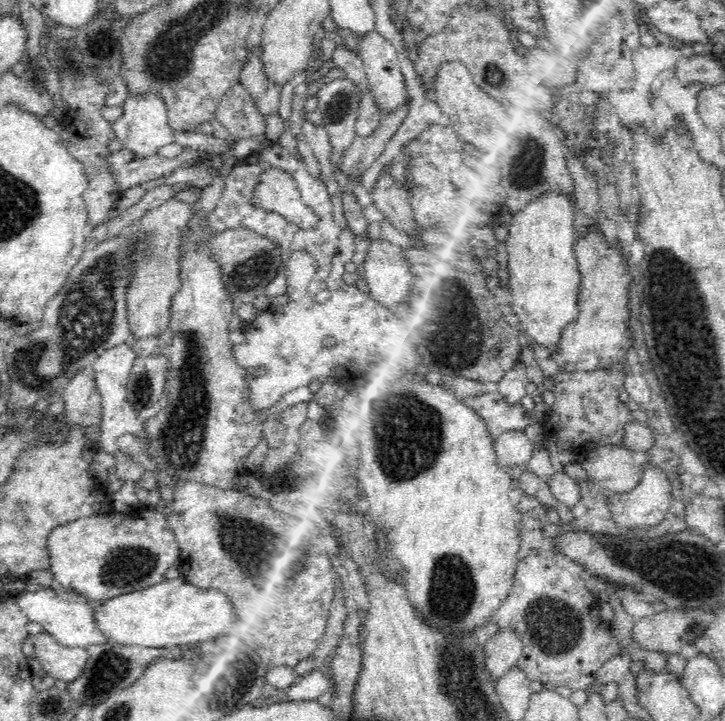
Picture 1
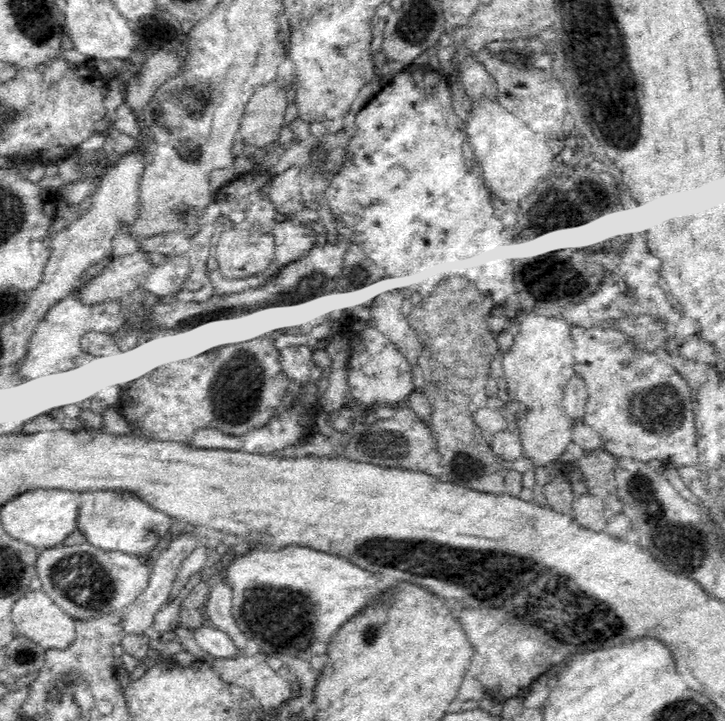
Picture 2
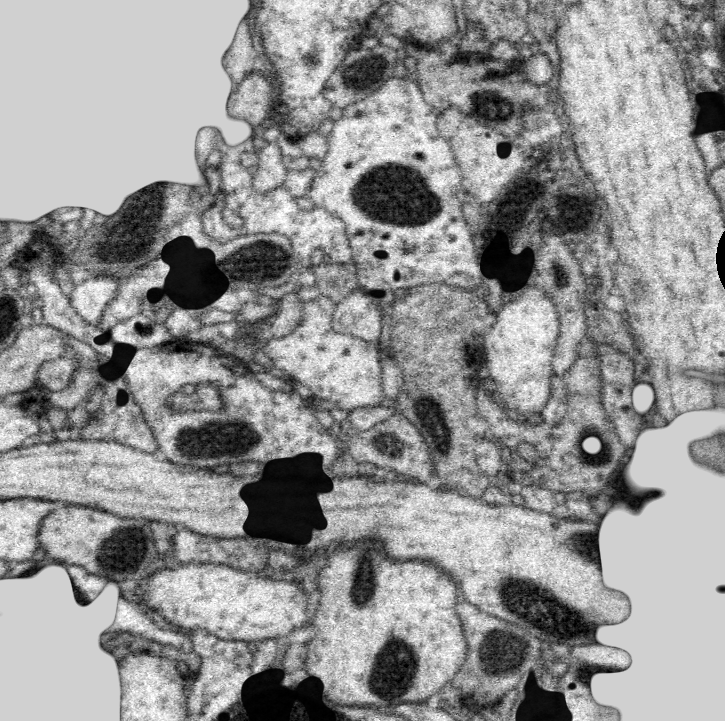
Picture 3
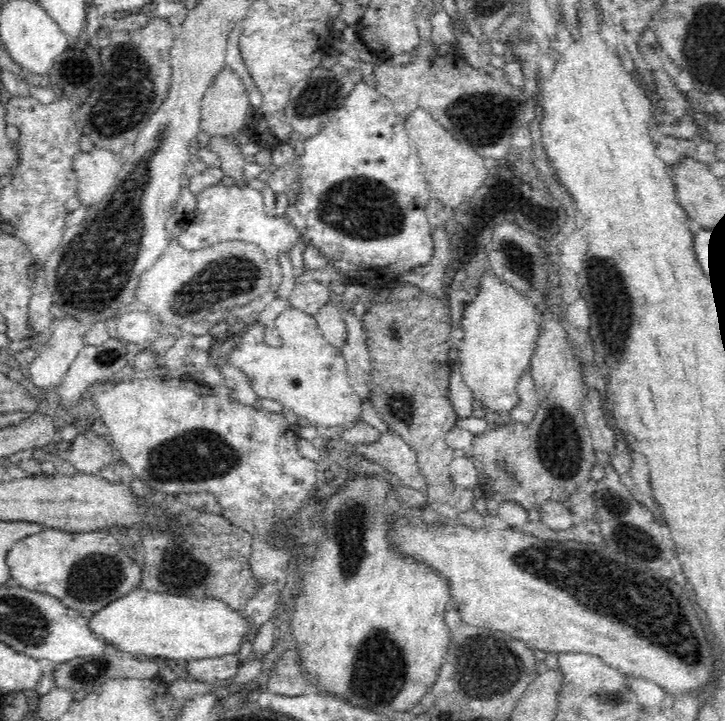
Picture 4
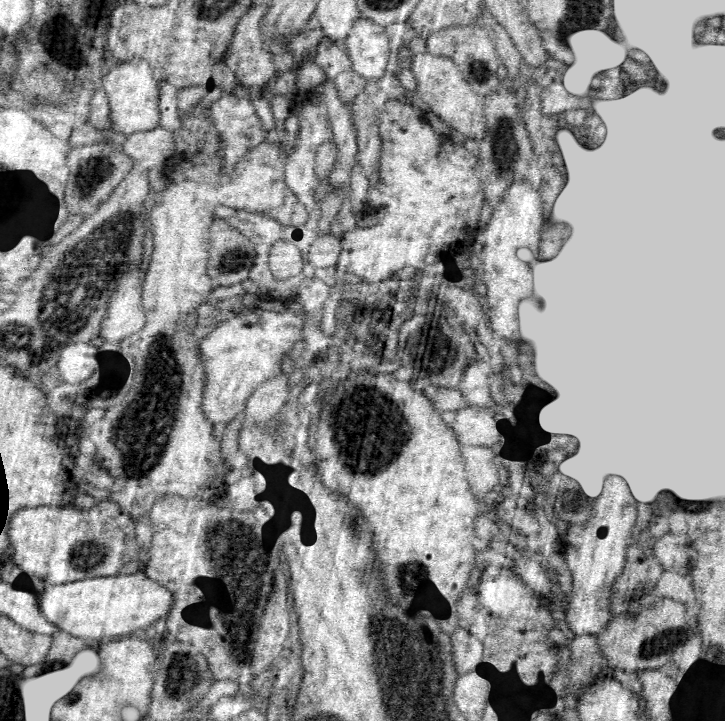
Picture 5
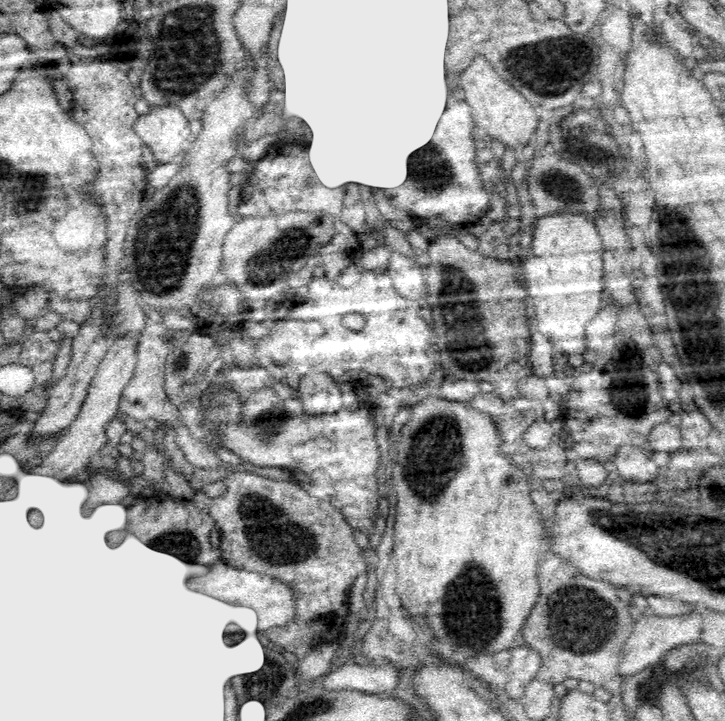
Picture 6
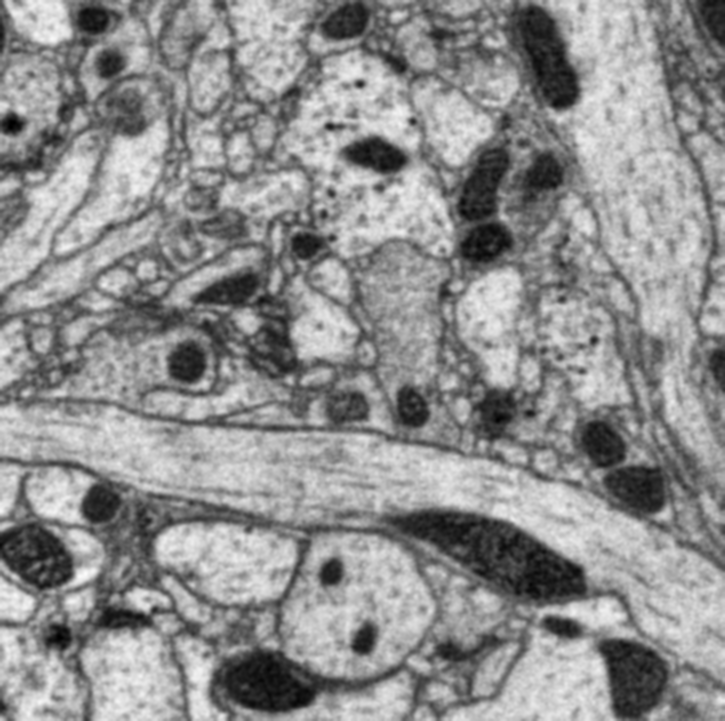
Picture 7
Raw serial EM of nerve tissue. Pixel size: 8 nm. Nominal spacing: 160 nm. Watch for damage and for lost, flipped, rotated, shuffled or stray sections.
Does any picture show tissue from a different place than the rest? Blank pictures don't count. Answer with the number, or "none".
none

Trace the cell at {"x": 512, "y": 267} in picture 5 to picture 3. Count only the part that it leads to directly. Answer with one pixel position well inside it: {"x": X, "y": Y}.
{"x": 518, "y": 350}

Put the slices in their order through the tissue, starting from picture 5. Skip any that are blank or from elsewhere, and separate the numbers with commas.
5, 1, 6, 4, 3, 7, 2

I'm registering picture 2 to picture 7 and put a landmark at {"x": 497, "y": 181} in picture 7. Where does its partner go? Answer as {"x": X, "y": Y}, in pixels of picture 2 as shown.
{"x": 548, "y": 204}

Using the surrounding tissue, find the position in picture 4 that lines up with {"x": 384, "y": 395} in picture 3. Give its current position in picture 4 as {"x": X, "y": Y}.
{"x": 360, "y": 413}

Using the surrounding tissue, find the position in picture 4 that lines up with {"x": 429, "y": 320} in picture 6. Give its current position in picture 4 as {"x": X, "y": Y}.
{"x": 356, "y": 357}

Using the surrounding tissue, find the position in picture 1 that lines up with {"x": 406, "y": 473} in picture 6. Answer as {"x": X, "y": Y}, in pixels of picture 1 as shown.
{"x": 383, "y": 477}

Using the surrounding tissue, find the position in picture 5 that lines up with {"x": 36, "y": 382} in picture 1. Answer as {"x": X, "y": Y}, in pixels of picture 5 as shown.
{"x": 12, "y": 366}

